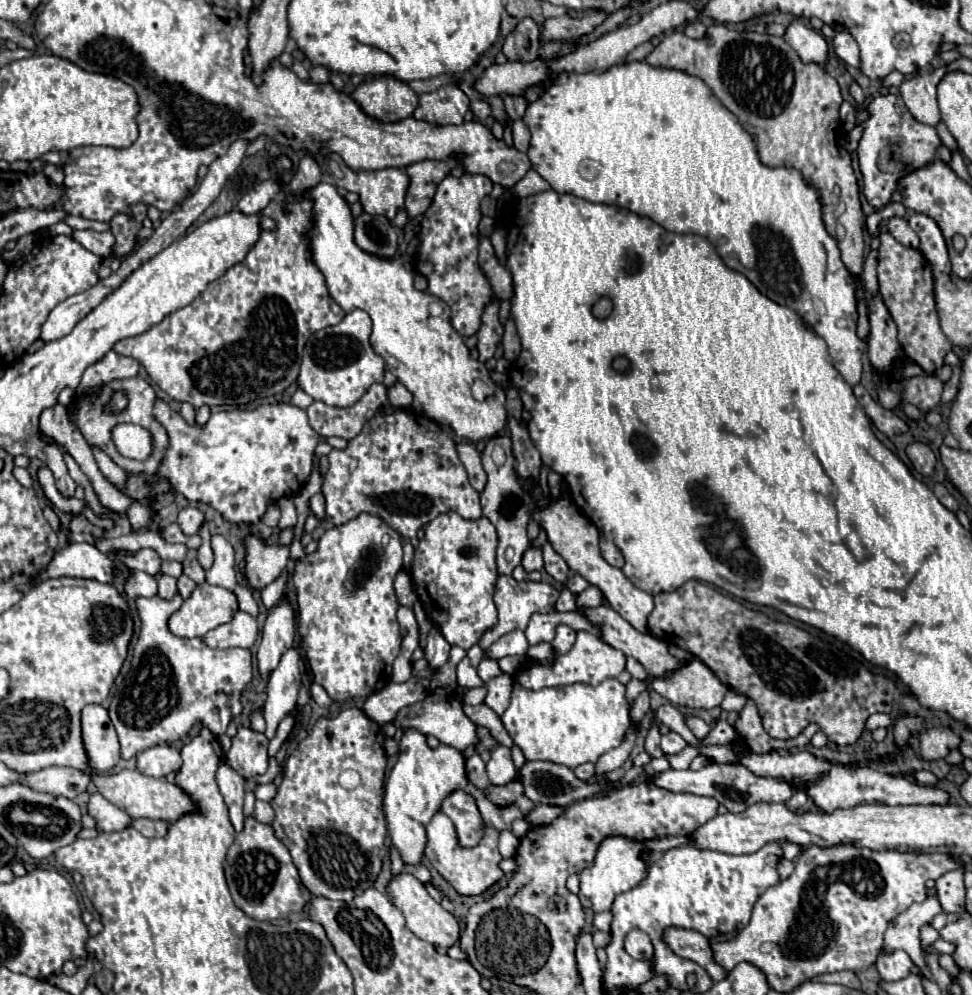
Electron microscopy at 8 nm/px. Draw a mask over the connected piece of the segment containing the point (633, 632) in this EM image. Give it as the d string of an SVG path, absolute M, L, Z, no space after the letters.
M596 606L596 608L584 608L584 612L582 612L588 620L590 620L590 624L594 624L594 626L598 626L600 628L600 638L606 642L606 644L610 644L612 648L618 648L618 650L622 650L626 656L632 656L632 658L636 658L644 668L646 668L646 672L650 674L650 676L656 676L656 678L664 678L666 676L666 672L670 672L670 670L676 670L676 668L680 668L682 664L668 652L668 646L666 646L666 642L662 642L662 640L656 640L652 634L644 634L644 632L638 632L630 622L626 622L616 610L612 610L610 606Z

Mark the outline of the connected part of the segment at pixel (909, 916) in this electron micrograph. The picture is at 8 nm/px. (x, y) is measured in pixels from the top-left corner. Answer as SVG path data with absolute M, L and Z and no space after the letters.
M928 896L922 904L912 904L888 924L888 930L884 932L884 950L904 950L914 964L924 968L926 978L932 978L928 966L924 964L924 954L920 946L920 926L932 924L934 916L940 912L942 906L938 902L938 896Z

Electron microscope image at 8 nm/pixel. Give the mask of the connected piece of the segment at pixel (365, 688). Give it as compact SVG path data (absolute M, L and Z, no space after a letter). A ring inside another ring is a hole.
M358 514L346 524L326 530L318 540L318 550L296 562L292 586L296 590L298 608L298 646L306 652L314 682L320 684L332 700L344 702L348 698L366 698L390 682L392 662L396 660L402 644L402 634L396 620L396 610L400 604L394 592L394 578L400 570L400 536L380 518L368 514ZM384 536L388 536L386 544L382 542Z

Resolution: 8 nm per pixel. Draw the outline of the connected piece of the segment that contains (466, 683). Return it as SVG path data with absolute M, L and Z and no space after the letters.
M468 658L460 660L456 672L458 672L458 684L460 684L460 688L470 690L470 688L476 688L476 686L484 686L482 678L476 674L476 668L472 668L472 664L470 664Z

